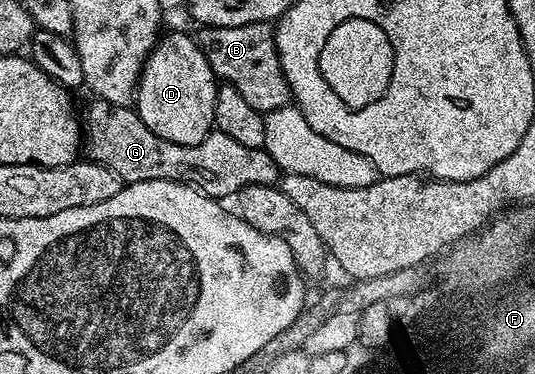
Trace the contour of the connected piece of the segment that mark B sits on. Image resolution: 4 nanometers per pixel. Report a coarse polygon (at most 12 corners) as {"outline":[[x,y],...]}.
{"outline":[[269,21],[201,30],[215,78],[263,115],[291,104]]}

